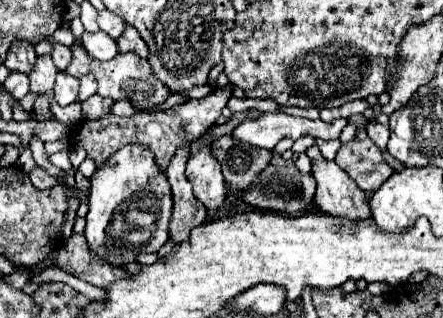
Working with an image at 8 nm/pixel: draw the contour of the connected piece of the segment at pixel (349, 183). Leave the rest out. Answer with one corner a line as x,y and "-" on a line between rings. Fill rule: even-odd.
319,156
311,162
311,174
317,180
315,204
325,214
349,220
371,216
365,192
359,190
359,186
335,162

